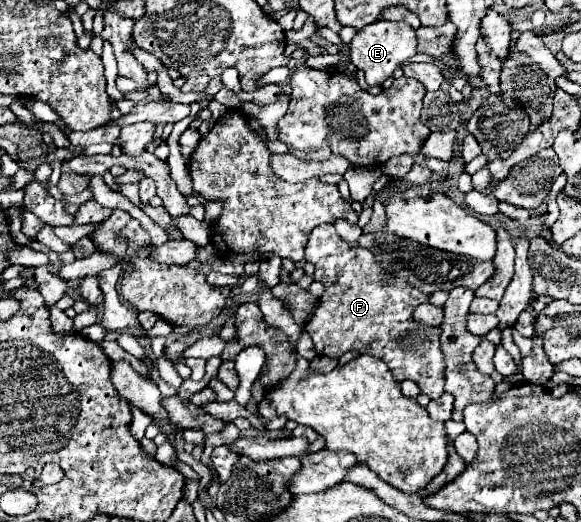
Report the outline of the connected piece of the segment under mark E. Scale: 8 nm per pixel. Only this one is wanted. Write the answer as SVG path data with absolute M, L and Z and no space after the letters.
M377 20L373 24L367 24L363 30L355 34L349 46L351 46L351 62L365 72L365 80L369 86L383 84L393 74L395 68L399 68L411 56L417 54L415 30L405 22L389 22L389 20Z

